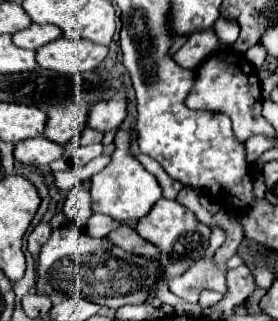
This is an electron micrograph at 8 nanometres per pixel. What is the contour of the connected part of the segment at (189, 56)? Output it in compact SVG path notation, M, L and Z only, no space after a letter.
M204 29L204 33L192 33L188 41L178 49L174 55L176 63L188 69L196 69L210 57L210 53L216 53L220 49L220 39L214 29Z

